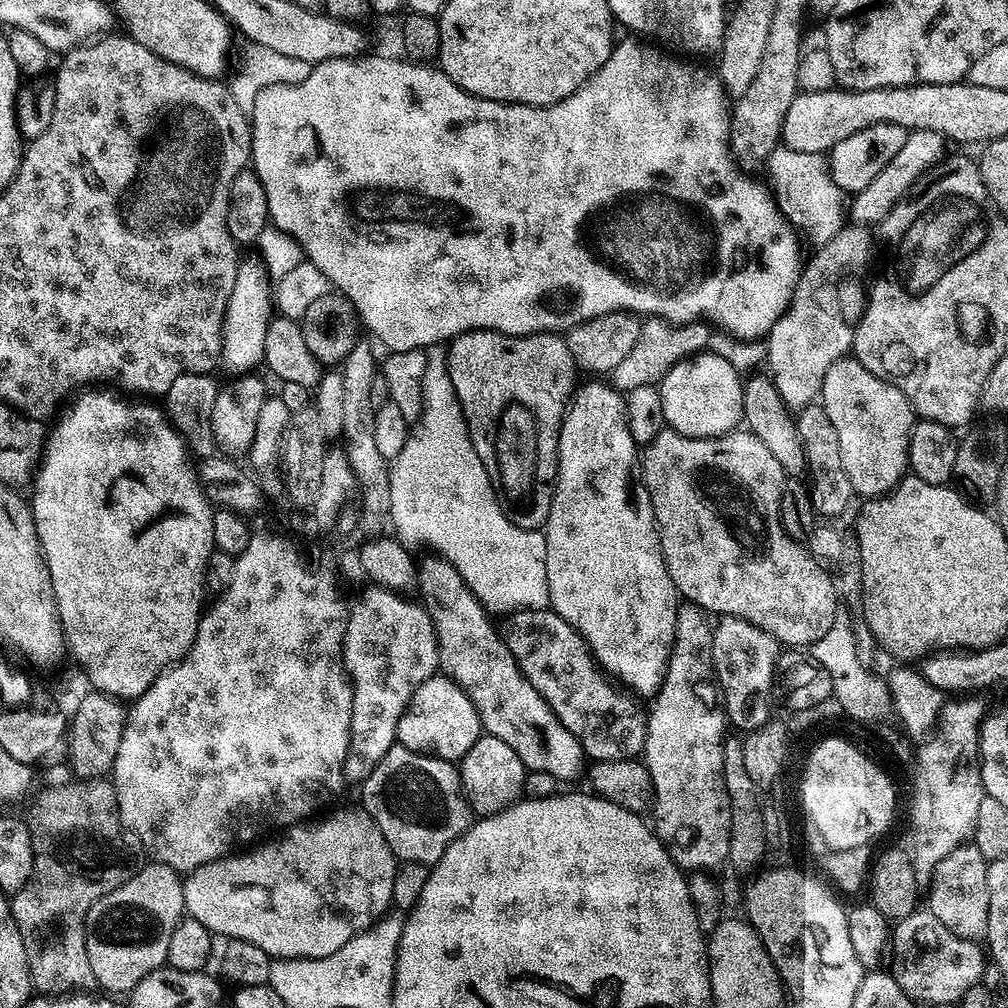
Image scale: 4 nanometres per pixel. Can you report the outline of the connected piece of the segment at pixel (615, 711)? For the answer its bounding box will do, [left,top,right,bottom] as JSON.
[503,607,648,762]

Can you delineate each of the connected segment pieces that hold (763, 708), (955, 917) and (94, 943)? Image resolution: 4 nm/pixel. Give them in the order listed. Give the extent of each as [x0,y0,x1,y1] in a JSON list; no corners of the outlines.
[[712,616,781,729],[927,842,990,942],[84,863,186,993]]

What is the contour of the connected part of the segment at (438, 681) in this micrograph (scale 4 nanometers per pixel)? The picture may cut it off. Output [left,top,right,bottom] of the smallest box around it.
[396,674,481,762]

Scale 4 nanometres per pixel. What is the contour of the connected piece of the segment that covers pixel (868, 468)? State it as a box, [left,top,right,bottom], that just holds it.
[818,358,914,497]

